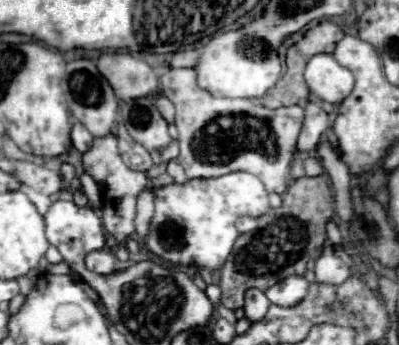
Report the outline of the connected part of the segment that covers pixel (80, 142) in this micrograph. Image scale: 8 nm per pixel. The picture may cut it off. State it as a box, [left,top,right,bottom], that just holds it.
[71,122,93,152]

